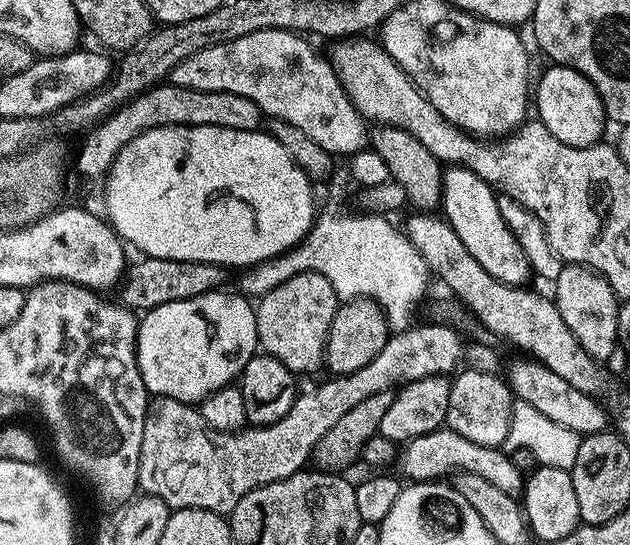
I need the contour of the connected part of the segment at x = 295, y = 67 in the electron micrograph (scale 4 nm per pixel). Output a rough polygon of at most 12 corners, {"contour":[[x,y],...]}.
{"contour":[[290,30],[195,52],[167,80],[245,96],[331,155],[371,140]]}

